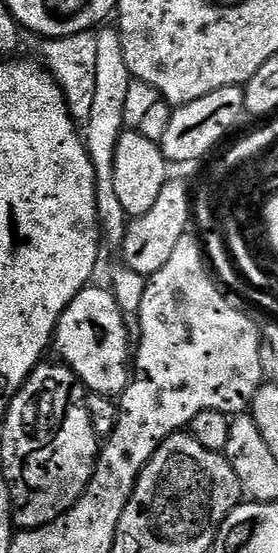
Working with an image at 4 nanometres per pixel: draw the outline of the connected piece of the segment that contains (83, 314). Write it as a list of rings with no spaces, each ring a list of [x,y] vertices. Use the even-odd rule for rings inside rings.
[[[96,286],[83,287],[78,297],[66,305],[62,317],[58,317],[51,346],[60,354],[59,362],[69,367],[91,394],[115,400],[124,394],[130,382],[128,319],[113,292],[107,286]]]

